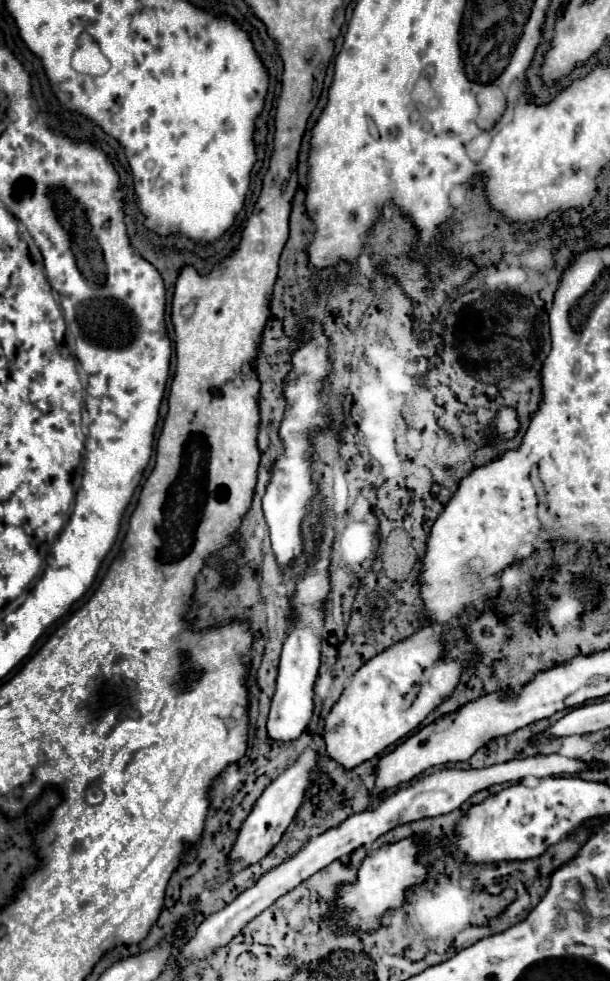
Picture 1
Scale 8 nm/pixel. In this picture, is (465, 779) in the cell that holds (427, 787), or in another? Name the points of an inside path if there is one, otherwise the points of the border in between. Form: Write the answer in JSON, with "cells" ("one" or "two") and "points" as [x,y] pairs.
{"cells":"one","points":[[445,778]]}

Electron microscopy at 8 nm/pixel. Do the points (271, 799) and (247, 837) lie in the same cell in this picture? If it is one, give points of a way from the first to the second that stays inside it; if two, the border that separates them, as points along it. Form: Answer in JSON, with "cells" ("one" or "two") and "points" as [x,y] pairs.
{"cells":"one","points":[[256,820]]}

